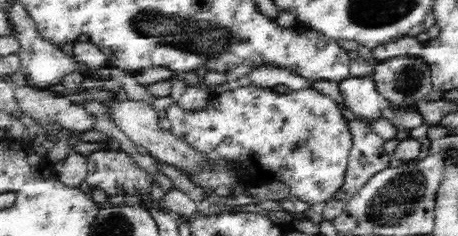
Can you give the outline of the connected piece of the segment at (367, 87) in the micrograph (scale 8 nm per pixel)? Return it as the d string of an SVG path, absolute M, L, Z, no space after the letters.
M368 76L350 77L339 83L339 90L349 111L360 119L377 121L381 119L383 109L388 107L388 100L377 92Z

